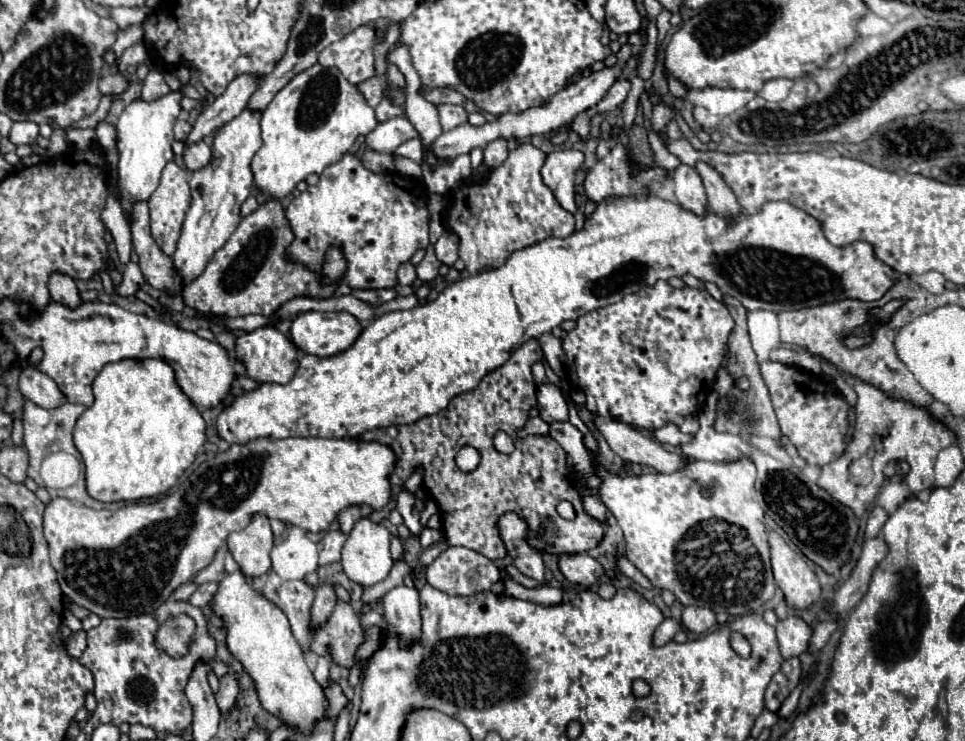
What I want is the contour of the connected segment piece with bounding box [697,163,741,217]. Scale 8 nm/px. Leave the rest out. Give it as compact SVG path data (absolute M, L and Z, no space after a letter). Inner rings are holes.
M697 163L697 171L707 189L707 201L713 213L721 213L721 217L737 217L737 213L741 213L741 205L737 203L733 191L723 183L721 175L707 163Z

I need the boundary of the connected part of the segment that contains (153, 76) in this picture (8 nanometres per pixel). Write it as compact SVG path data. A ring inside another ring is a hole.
M149 71L149 75L143 81L143 91L141 91L141 99L143 101L155 101L157 97L163 97L165 93L169 93L169 85L165 83L163 75L159 71Z

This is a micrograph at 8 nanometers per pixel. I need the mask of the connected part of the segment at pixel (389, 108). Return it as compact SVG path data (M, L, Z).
M385 93L385 97L381 99L381 103L375 107L377 121L385 121L385 119L389 119L389 117L393 117L393 115L403 115L403 113L405 113L405 109L391 105L391 101L387 99L387 93Z

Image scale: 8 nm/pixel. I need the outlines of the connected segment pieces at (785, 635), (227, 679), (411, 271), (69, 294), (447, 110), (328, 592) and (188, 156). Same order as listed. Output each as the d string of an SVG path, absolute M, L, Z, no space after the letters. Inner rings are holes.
M789 617L785 621L779 621L775 629L777 629L779 653L783 655L783 659L801 655L813 633L811 627L805 621L801 621L799 617Z
M227 673L219 679L219 691L215 693L215 699L217 699L217 705L219 705L219 711L223 715L229 715L237 703L237 695L239 695L239 683L235 679L235 675Z
M407 261L405 265L401 265L401 267L397 269L397 277L399 277L399 283L401 283L401 285L413 285L413 281L417 279L415 267Z
M53 271L49 275L47 285L49 285L49 293L51 293L53 301L63 303L67 307L77 307L81 303L81 297L79 297L79 291L75 287L75 281L69 275Z
M437 105L437 111L439 111L443 131L455 129L457 125L465 123L467 117L469 117L469 113L463 105Z
M323 583L317 587L315 591L315 601L311 605L311 621L309 621L309 627L313 631L321 629L327 625L333 609L335 609L335 603L337 603L337 597L335 597L335 591L329 583Z
M205 141L185 147L185 151L183 151L183 163L189 171L197 171L197 169L203 169L205 165L209 165L209 157L213 157L213 153Z

